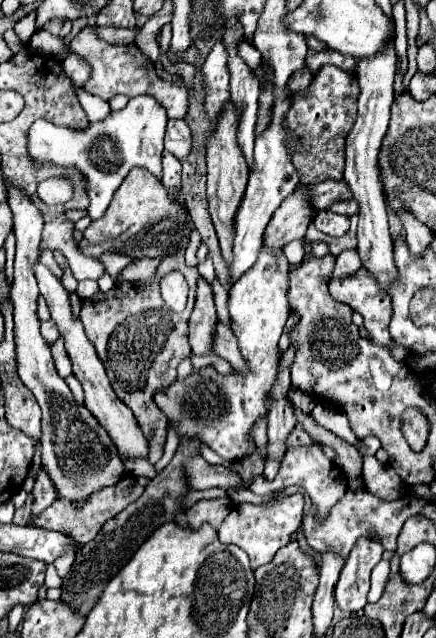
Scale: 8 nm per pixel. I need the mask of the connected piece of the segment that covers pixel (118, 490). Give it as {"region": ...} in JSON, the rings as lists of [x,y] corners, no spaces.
{"region":[[[124,474],[120,478],[118,484],[114,486],[106,486],[100,492],[94,492],[94,496],[86,498],[86,500],[56,500],[52,506],[48,506],[42,514],[32,516],[30,524],[32,526],[42,526],[42,528],[50,528],[50,530],[60,530],[64,534],[74,536],[76,542],[86,544],[90,540],[96,538],[98,530],[104,526],[106,520],[110,520],[112,516],[116,516],[118,512],[122,512],[128,504],[132,504],[134,500],[140,498],[140,494],[144,492],[144,486],[140,486],[136,482],[136,478],[132,474]]]}

